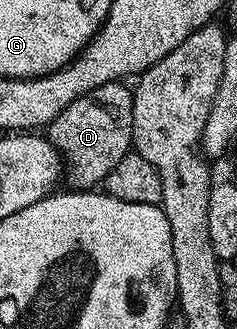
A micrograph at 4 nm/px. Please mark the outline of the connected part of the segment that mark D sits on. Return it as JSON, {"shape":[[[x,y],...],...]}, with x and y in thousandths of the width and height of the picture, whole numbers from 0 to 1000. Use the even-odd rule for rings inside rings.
{"shape":[[[519,246],[451,249],[329,292],[194,386],[194,416],[278,495],[278,541],[321,571],[405,571],[439,538],[557,456],[565,316],[557,274]]]}

